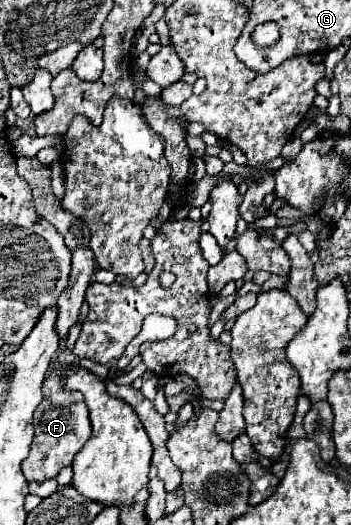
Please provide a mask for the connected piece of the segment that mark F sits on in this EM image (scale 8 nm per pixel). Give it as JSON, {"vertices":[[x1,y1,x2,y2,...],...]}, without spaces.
{"vertices":[[68,368,54,370,44,380,44,400,34,412,34,430,36,430,34,442,30,446,28,458,22,462,22,472,28,482,32,482,32,480,44,482,48,478,56,478,60,468,72,464,74,456,82,450,82,446,86,444,86,440,92,434,84,396,80,392,64,390,64,386,62,386,66,372,68,372]]}

